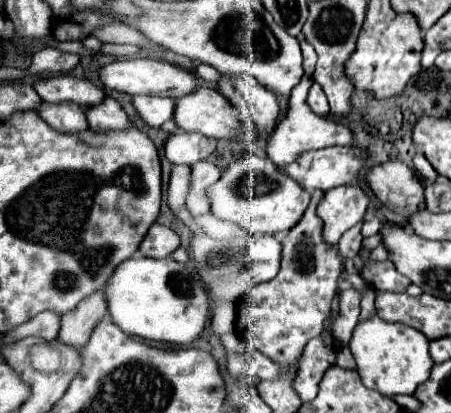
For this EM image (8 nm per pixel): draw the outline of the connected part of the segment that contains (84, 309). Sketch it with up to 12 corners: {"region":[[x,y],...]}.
{"region":[[104,293],[62,315],[56,339],[82,349],[106,313]]}

